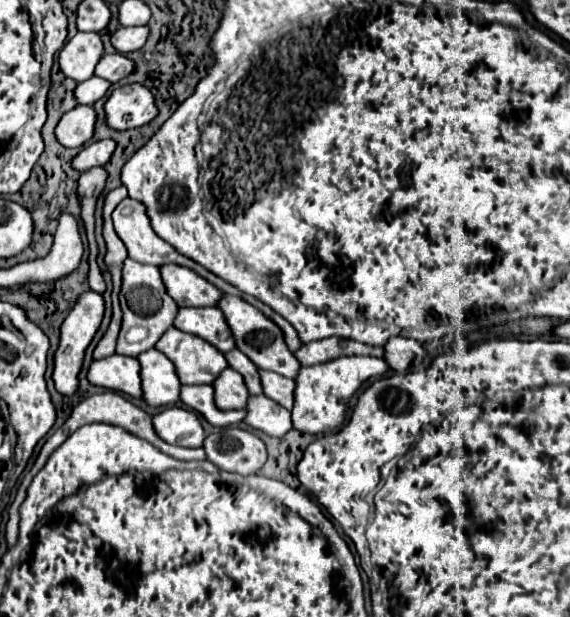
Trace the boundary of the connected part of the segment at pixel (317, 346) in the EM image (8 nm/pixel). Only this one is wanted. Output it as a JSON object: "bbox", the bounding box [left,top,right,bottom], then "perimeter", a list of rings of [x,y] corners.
{"bbox":[294,338,386,366],"perimeter":[[[324,338],[324,340],[308,342],[298,352],[294,352],[294,356],[300,360],[302,366],[314,366],[314,364],[330,362],[340,356],[354,356],[354,354],[380,358],[386,352],[382,346],[370,346],[370,344],[346,340],[346,338]]]}

